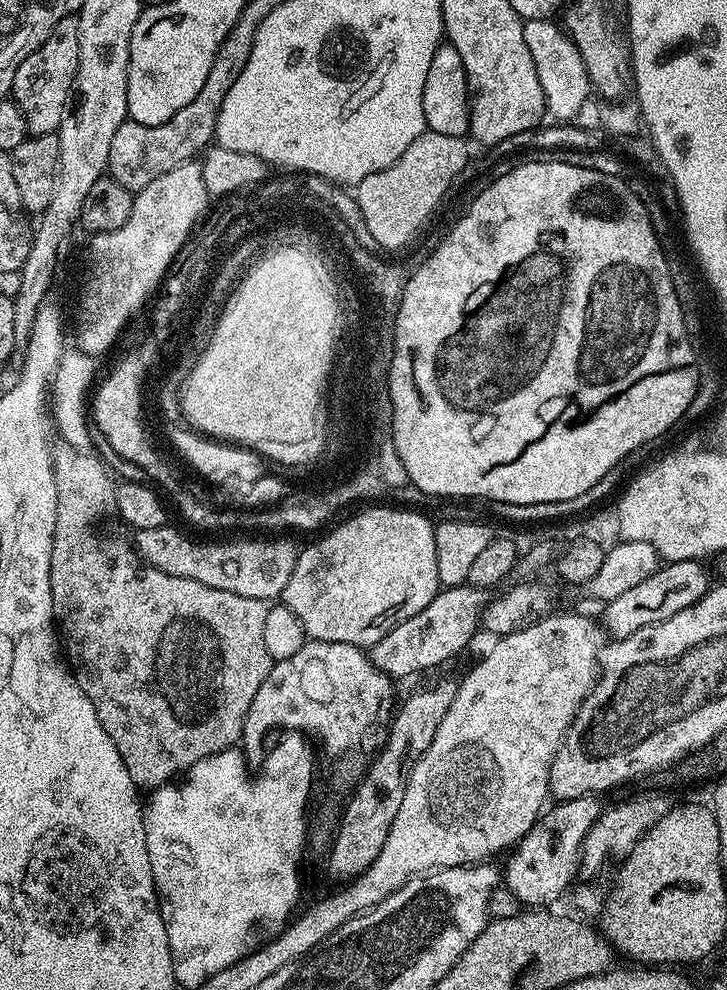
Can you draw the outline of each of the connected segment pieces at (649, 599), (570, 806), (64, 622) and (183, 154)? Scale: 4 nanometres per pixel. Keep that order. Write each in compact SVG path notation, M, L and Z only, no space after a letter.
M673 560L657 567L656 572L650 574L650 578L638 582L638 586L626 590L626 594L618 594L618 598L603 605L603 631L620 635L634 634L634 630L642 630L642 626L674 618L678 610L686 610L691 604L698 603L710 587L708 572L702 565L700 560Z
M595 795L583 796L557 803L557 808L549 807L511 849L512 857L508 860L508 869L503 869L502 880L524 903L521 905L532 910L547 909L567 890L568 883L577 879L580 848L602 813L602 805L596 800L599 799Z
M72 442L63 443L57 443L52 448L54 484L58 494L54 542L50 550L52 615L58 625L58 636L62 641L70 671L76 677L78 686L84 691L86 698L90 698L94 706L94 714L98 714L98 722L102 722L102 730L106 730L106 734L110 734L110 742L118 746L118 754L122 754L122 762L126 770L130 770L130 778L136 783L137 789L155 790L161 784L167 784L173 778L187 772L194 762L224 752L241 743L246 714L250 714L250 702L254 702L254 694L258 694L258 686L266 682L266 674L270 674L274 663L272 655L266 650L265 627L269 605L262 600L242 598L242 594L230 594L230 590L214 590L214 586L194 582L194 578L178 578L174 574L166 574L152 567L151 564L145 564L131 543L123 544L120 540L99 540L92 533L92 527L95 526L96 520L102 519L108 511L112 512L116 508L117 481L112 481L112 476L104 469L103 462L98 457L91 456L88 453L90 451L81 450Z
M198 98L194 103L178 110L166 126L151 128L129 118L114 134L108 159L110 175L113 180L120 181L127 188L145 188L150 182L154 182L154 178L158 178L174 165L183 164L185 160L195 157L195 152L203 153L213 143L215 130L216 112L213 105L211 108L204 98Z

